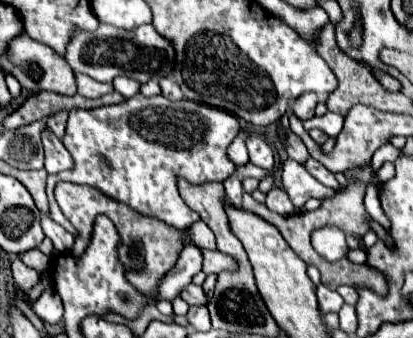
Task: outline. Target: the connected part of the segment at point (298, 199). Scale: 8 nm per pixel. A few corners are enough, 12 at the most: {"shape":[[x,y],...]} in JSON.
{"shape":[[283,162],[283,188],[295,208],[337,192],[319,184],[303,164]]}

